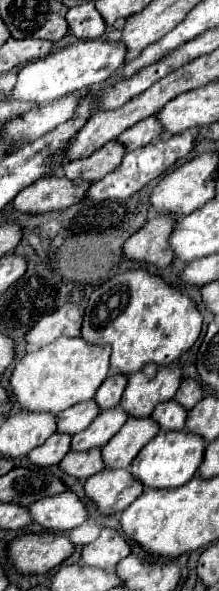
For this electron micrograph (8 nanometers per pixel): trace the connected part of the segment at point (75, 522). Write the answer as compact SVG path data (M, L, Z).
M63 492L57 496L47 496L29 506L33 522L47 530L67 532L81 526L89 518L87 506L73 492Z

